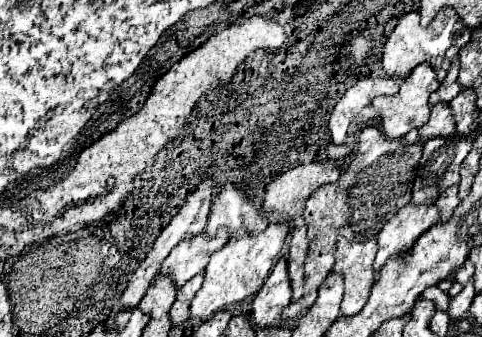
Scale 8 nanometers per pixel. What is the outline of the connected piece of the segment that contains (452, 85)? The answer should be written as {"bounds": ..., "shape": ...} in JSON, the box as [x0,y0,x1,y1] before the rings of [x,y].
{"bounds":[430,59,462,105],"shape":[[[454,59],[454,61],[452,61],[452,67],[450,67],[446,79],[440,83],[438,91],[434,91],[434,93],[430,95],[430,105],[436,105],[436,103],[440,103],[440,101],[450,103],[450,101],[462,91],[460,83],[458,83],[458,71],[460,71],[460,61]]]}

